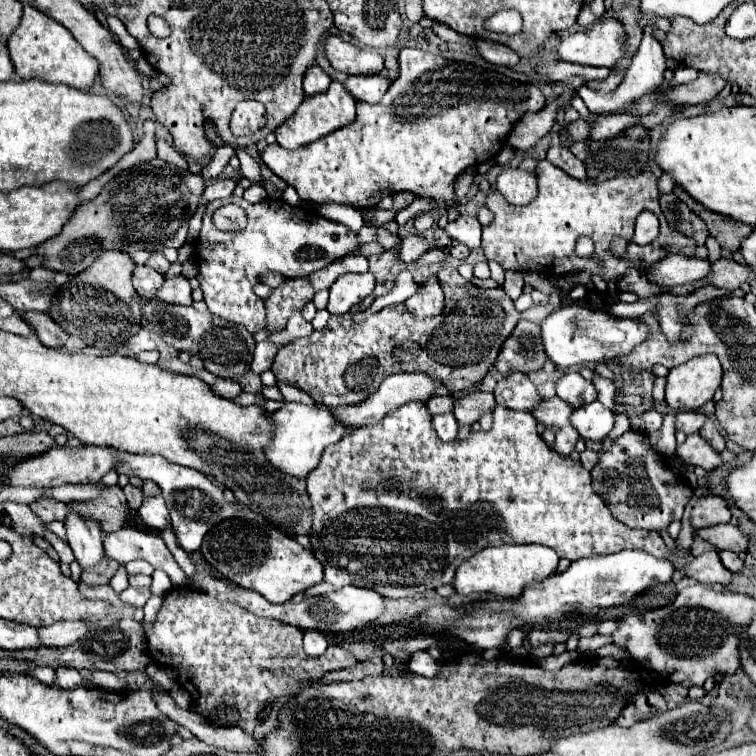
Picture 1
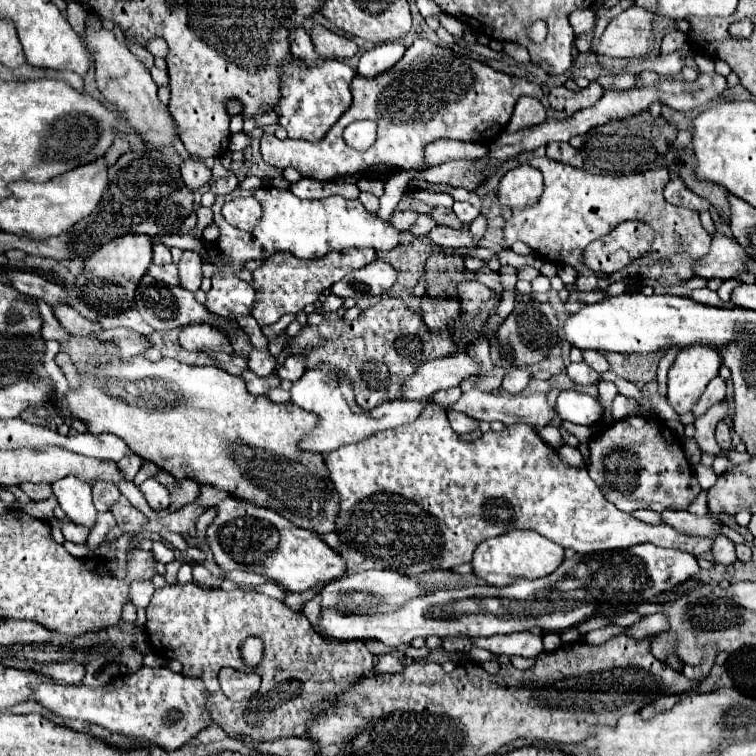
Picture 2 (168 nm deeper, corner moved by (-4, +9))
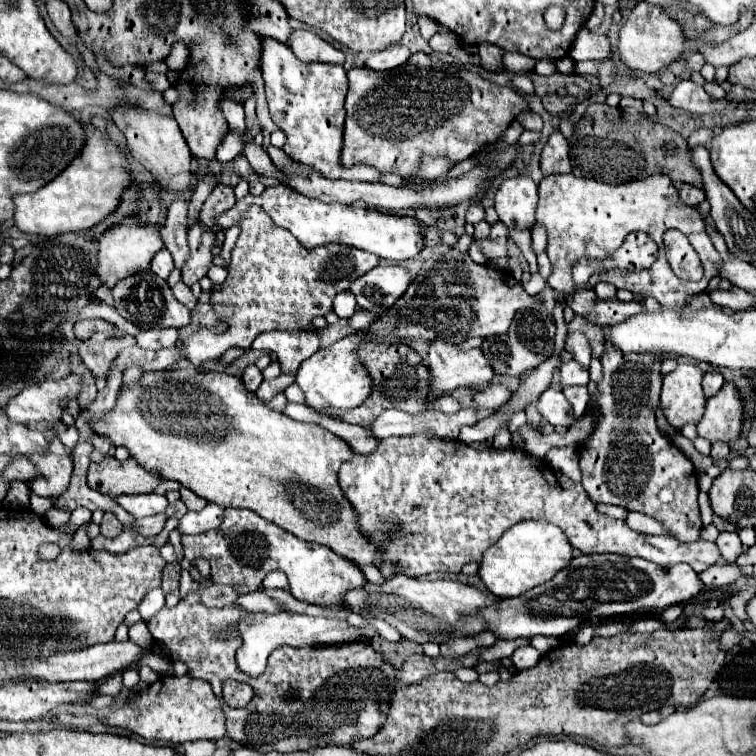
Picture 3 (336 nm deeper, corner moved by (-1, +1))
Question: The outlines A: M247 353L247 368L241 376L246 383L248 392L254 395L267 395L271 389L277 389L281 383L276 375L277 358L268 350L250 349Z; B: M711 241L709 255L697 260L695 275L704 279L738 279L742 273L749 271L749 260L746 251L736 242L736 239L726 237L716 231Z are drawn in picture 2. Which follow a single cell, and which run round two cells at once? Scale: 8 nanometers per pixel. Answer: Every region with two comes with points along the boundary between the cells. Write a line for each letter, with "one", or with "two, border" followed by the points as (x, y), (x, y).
A: two, border (246, 368), (259, 376), (266, 376), (274, 372)
B: one

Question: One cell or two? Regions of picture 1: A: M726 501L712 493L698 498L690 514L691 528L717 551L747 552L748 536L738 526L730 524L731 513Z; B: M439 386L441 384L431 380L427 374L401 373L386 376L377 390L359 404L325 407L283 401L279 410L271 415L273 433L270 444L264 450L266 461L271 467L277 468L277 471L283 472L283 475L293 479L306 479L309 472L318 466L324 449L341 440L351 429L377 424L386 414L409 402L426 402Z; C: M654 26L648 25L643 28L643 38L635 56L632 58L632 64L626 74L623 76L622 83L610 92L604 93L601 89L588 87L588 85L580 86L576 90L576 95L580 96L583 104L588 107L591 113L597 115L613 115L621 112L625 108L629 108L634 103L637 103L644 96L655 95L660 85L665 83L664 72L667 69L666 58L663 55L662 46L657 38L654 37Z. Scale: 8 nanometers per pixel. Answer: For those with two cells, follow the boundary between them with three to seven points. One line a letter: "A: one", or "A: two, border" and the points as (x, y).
A: two, border (729, 523), (722, 522), (695, 531)
B: two, border (329, 407), (328, 409), (333, 417), (343, 426), (347, 426), (350, 429)
C: one

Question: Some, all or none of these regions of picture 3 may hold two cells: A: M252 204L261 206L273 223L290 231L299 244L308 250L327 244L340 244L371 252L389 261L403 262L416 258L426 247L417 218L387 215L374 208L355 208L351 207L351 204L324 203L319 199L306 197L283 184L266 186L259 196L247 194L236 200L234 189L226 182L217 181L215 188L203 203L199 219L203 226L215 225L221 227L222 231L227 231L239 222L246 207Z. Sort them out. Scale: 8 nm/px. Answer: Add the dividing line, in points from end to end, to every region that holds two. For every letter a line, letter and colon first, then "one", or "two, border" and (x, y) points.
A: two, border (236, 200), (229, 208), (219, 213), (213, 219), (214, 224)

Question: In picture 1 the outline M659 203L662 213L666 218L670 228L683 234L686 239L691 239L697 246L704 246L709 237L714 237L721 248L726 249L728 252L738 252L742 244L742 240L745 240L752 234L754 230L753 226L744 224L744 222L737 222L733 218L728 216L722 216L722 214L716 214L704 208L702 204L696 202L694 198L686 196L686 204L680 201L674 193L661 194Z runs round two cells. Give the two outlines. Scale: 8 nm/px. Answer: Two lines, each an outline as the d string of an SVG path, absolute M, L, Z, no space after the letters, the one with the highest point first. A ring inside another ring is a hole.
M674 193L661 194L659 203L670 228L691 239L697 246L705 245L710 237L708 227L687 204Z
M686 196L686 204L707 225L709 235L714 237L721 248L728 252L740 251L742 240L748 238L754 230L754 227L749 224L711 212L690 196Z

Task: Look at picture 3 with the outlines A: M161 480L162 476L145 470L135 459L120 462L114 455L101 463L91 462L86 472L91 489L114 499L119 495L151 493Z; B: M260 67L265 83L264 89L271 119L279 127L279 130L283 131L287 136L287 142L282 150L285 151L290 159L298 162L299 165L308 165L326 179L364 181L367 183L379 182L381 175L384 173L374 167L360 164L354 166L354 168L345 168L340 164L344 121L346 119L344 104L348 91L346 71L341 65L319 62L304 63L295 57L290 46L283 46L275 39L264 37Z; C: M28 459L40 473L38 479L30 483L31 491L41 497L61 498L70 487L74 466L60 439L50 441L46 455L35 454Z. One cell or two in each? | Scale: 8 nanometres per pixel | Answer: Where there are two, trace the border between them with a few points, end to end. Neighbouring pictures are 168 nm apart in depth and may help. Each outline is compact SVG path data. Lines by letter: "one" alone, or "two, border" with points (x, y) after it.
A: one
B: one
C: one

